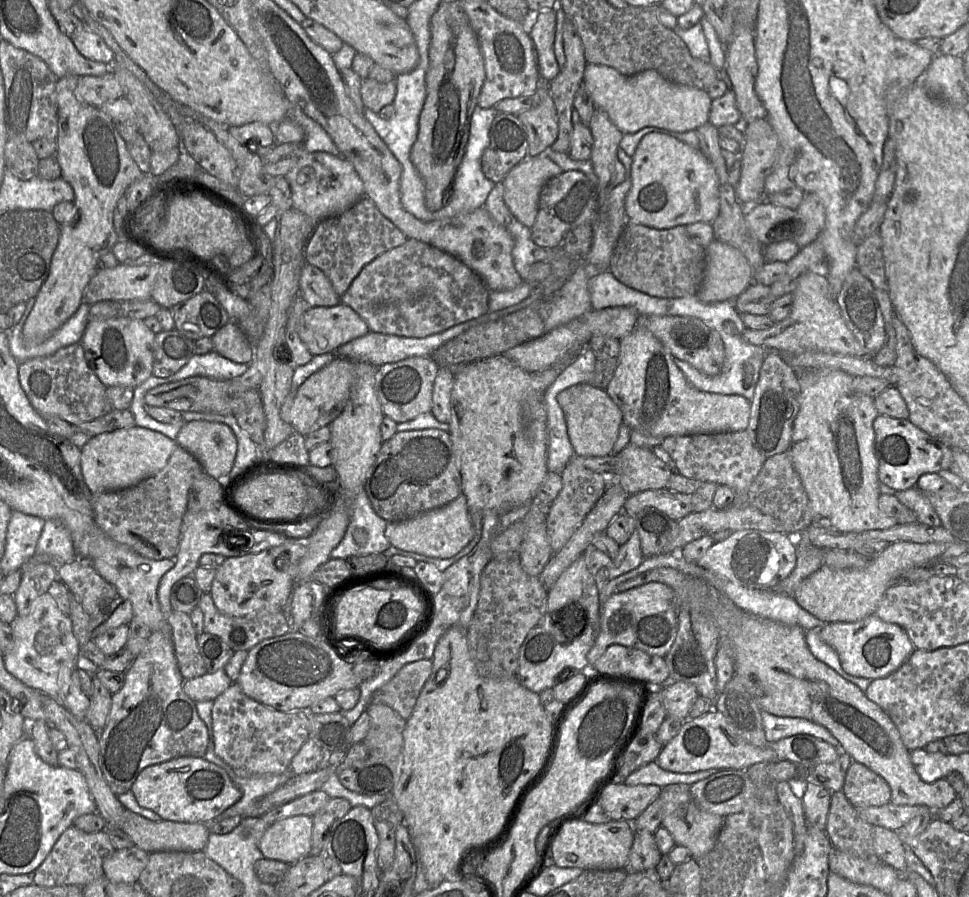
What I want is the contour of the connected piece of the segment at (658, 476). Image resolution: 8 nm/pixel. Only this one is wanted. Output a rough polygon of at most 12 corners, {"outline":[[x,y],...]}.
{"outline":[[628,444],[616,480],[628,495],[665,488],[673,474],[649,448]]}

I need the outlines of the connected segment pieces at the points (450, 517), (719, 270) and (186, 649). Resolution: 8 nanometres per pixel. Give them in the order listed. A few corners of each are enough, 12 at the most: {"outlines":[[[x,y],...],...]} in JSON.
{"outlines":[[[467,500],[388,522],[392,546],[433,558],[474,537]],[[714,239],[697,293],[734,301],[754,282],[737,248]],[[172,610],[174,654],[182,678],[207,673],[189,614]]]}

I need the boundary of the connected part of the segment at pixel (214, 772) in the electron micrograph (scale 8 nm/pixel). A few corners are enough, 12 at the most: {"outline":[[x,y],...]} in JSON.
{"outline":[[201,757],[146,767],[130,792],[164,821],[204,823],[241,798]]}

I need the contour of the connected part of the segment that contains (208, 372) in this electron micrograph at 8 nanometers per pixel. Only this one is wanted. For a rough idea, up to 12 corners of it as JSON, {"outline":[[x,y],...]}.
{"outline":[[215,351],[193,355],[172,382],[204,376],[232,380],[251,363],[233,362]]}

